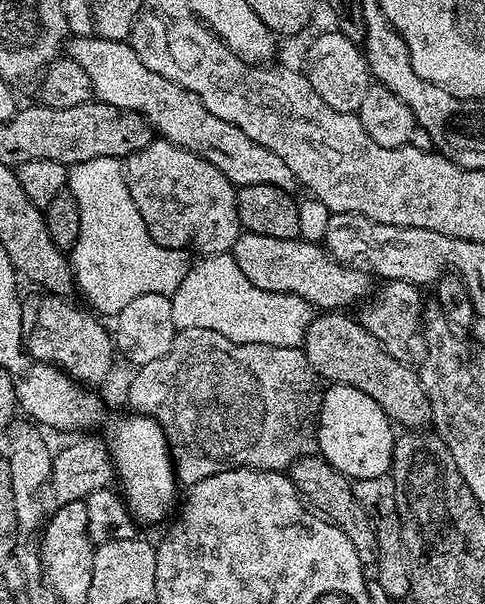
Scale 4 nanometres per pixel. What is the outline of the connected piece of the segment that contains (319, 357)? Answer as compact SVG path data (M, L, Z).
M326 312L312 320L302 343L307 365L329 383L352 386L368 394L395 425L416 430L417 423L432 414L419 376L405 361L388 354L355 317L348 316L342 312Z

